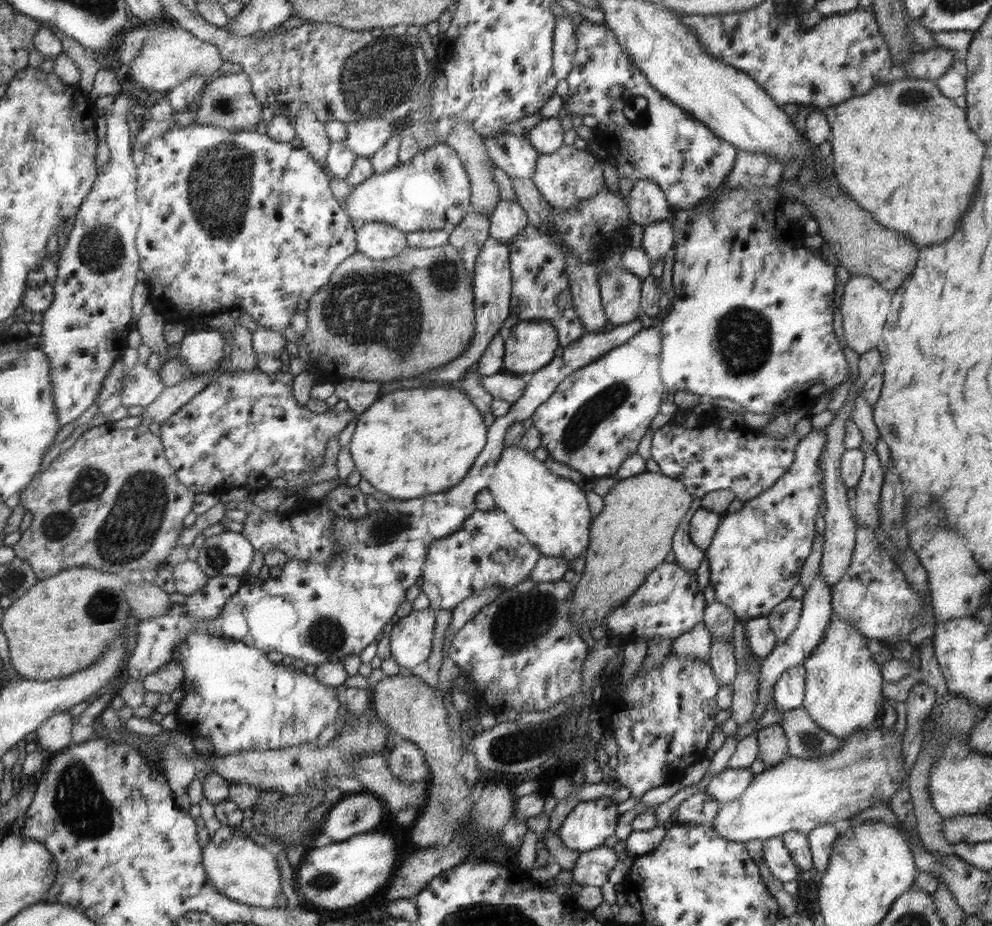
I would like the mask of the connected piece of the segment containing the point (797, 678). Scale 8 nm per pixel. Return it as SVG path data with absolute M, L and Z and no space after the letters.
M804 665L792 667L780 675L773 688L773 700L779 710L796 710L804 706L805 676Z

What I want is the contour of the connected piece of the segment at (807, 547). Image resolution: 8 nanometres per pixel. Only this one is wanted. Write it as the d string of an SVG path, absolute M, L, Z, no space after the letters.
M810 430L798 443L796 458L789 471L757 499L747 501L736 512L726 512L721 520L713 542L704 551L710 571L709 582L715 591L715 600L725 604L734 611L737 619L753 619L767 617L777 604L784 603L790 596L790 590L800 582L800 570L804 560L812 550L812 542L816 536L814 518L818 515L818 504L822 500L822 480L820 460L828 444L826 430Z

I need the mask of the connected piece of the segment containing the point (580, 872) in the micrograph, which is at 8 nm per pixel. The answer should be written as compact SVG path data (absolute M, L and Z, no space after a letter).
M605 845L593 851L580 853L573 871L572 880L585 886L602 886L608 882L608 874L616 865L618 857L613 848Z

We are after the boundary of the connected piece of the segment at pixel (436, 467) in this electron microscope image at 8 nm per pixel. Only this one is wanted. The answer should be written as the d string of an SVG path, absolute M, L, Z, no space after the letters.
M416 385L410 390L396 390L383 394L374 401L359 417L350 440L350 454L354 461L354 470L360 472L378 492L384 492L390 498L410 500L424 494L444 492L456 486L472 468L478 454L486 444L484 418L472 398L462 394L459 387L433 387Z

